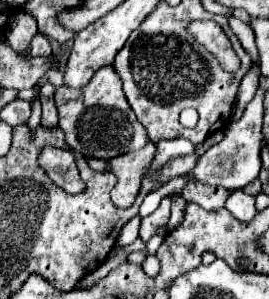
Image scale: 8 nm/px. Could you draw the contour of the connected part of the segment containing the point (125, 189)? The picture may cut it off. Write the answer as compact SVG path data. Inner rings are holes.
M147 142L143 150L127 152L109 160L111 172L117 176L117 184L111 190L111 202L117 208L129 208L135 202L143 180L143 168L151 164L151 156L155 156L155 146Z

